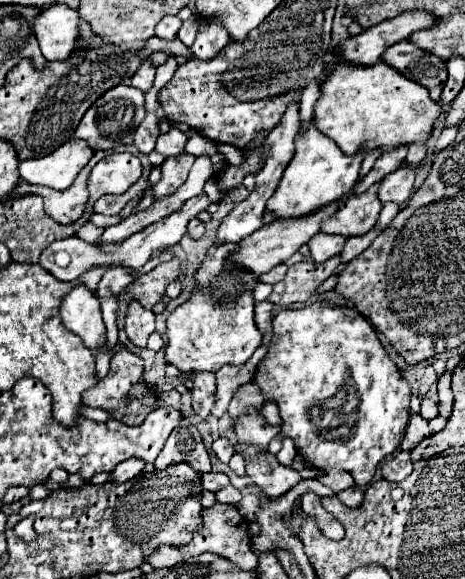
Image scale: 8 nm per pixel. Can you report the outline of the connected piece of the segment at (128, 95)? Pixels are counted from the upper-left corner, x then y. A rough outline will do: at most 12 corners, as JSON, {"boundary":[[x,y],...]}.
{"boundary":[[109,89],[83,115],[75,137],[93,149],[133,143],[145,95]]}

